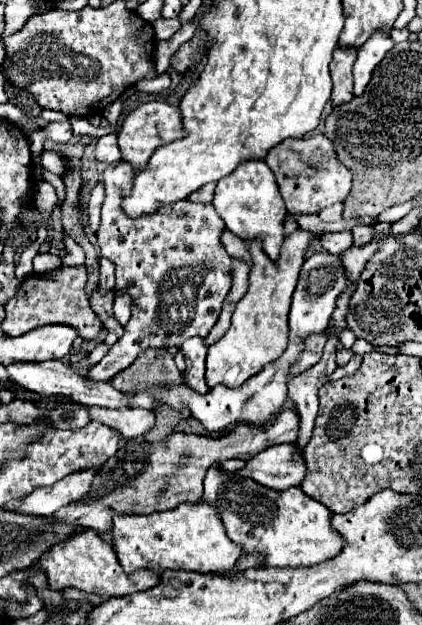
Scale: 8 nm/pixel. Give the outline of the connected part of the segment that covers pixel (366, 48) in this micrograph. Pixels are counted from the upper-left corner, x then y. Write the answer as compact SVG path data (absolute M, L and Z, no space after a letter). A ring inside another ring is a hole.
M371 35L371 39L367 39L367 43L359 49L357 53L357 61L353 65L353 79L355 79L355 89L353 95L361 97L367 83L371 81L371 73L373 69L379 65L379 61L385 57L385 53L393 47L393 41L389 37L383 35Z

